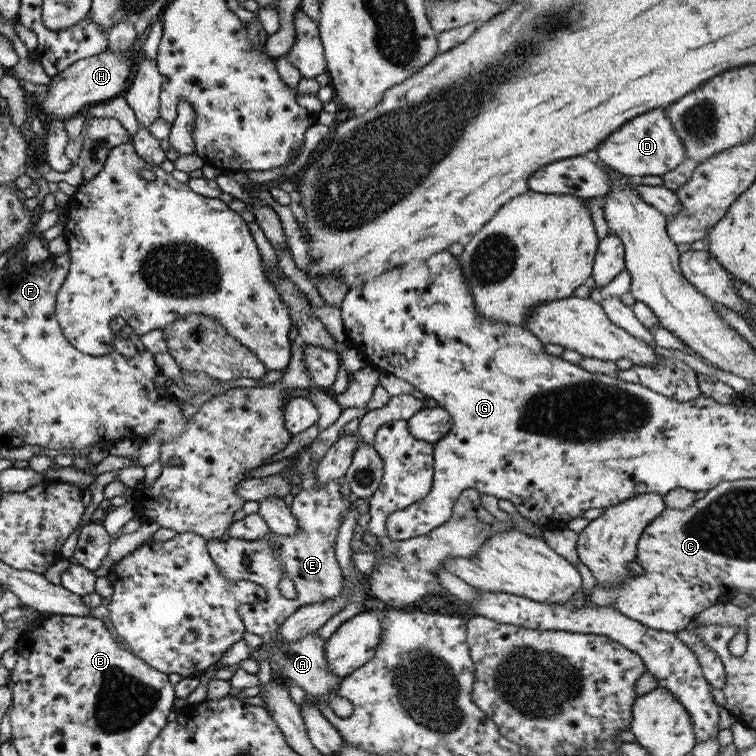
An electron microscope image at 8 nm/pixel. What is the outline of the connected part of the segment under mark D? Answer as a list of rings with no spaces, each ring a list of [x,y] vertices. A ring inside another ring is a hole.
[[[667,107],[645,112],[629,120],[625,126],[620,126],[613,134],[608,134],[594,148],[594,160],[619,175],[637,180],[643,176],[662,176],[676,168],[685,159],[685,148],[665,116]]]

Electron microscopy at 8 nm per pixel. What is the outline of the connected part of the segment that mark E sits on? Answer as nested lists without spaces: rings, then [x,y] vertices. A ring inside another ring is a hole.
[[[306,448],[294,455],[291,467],[286,470],[294,481],[294,491],[288,504],[291,515],[297,519],[299,525],[299,530],[295,530],[293,536],[280,536],[269,532],[265,538],[259,540],[245,541],[238,538],[226,541],[218,538],[207,540],[209,558],[221,575],[236,581],[251,581],[265,589],[265,600],[237,606],[237,613],[244,629],[261,638],[269,632],[274,632],[297,608],[333,600],[343,590],[344,580],[335,560],[334,545],[341,524],[339,518],[349,507],[351,498],[336,480],[329,480],[327,484],[319,486],[319,480],[315,478],[315,466],[309,468],[309,463],[311,454]],[[281,569],[293,582],[296,594],[293,598],[285,598],[279,592],[279,579],[283,573]]]

